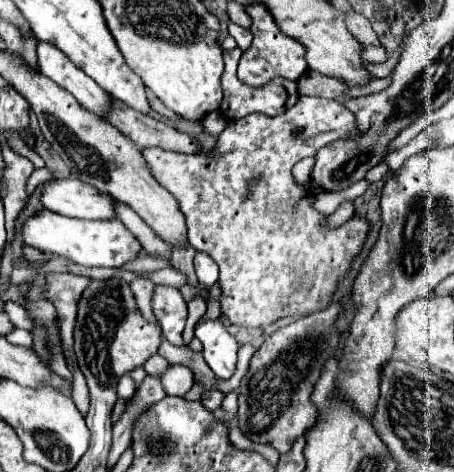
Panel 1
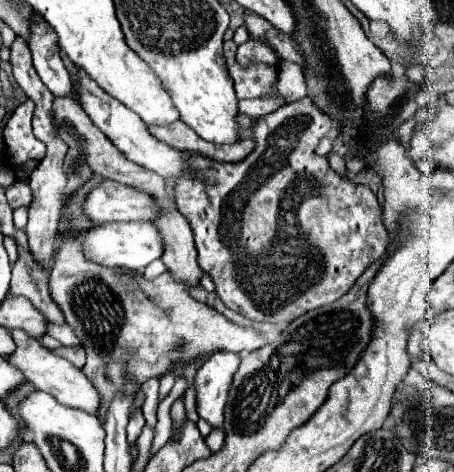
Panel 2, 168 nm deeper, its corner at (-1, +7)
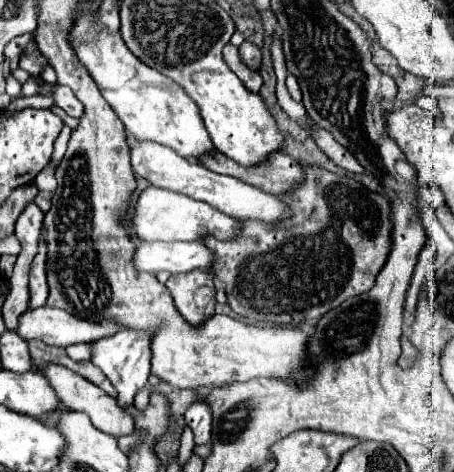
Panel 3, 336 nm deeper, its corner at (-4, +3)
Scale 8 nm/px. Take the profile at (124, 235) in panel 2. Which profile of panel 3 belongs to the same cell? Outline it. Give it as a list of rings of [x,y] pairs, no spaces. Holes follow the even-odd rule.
[[[136,240],[136,252],[134,252],[134,268],[138,272],[160,272],[168,270],[170,274],[178,272],[190,272],[194,268],[212,270],[212,252],[200,242],[160,242],[160,240]]]

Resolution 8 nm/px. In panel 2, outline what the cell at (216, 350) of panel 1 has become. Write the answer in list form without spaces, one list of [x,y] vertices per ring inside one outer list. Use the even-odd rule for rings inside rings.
[[[217,352],[199,366],[193,378],[197,414],[211,428],[223,426],[223,408],[227,402],[233,374],[239,368],[239,362],[241,360],[237,354]]]

